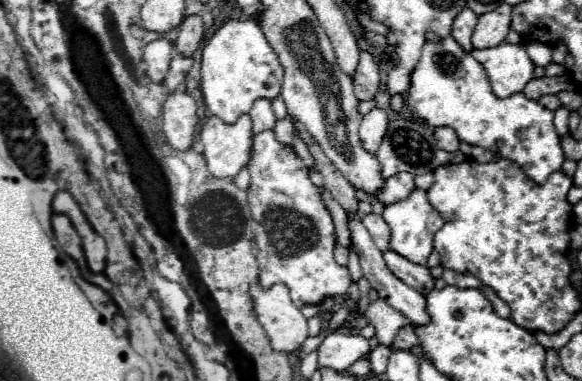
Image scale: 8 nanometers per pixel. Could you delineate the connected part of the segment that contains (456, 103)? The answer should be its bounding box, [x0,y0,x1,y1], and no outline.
[406,33,564,185]

